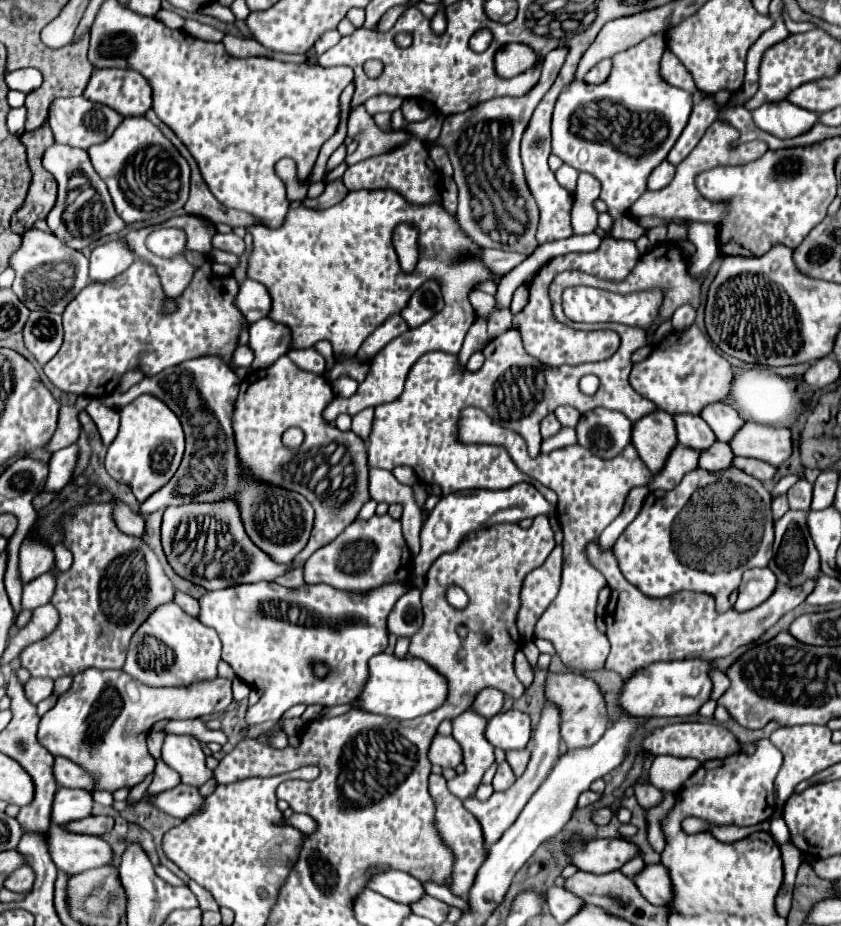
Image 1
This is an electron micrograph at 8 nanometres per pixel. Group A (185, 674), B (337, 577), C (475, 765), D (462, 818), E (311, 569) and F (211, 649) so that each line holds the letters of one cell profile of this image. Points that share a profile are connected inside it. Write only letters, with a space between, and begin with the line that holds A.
A F
B E
C
D

